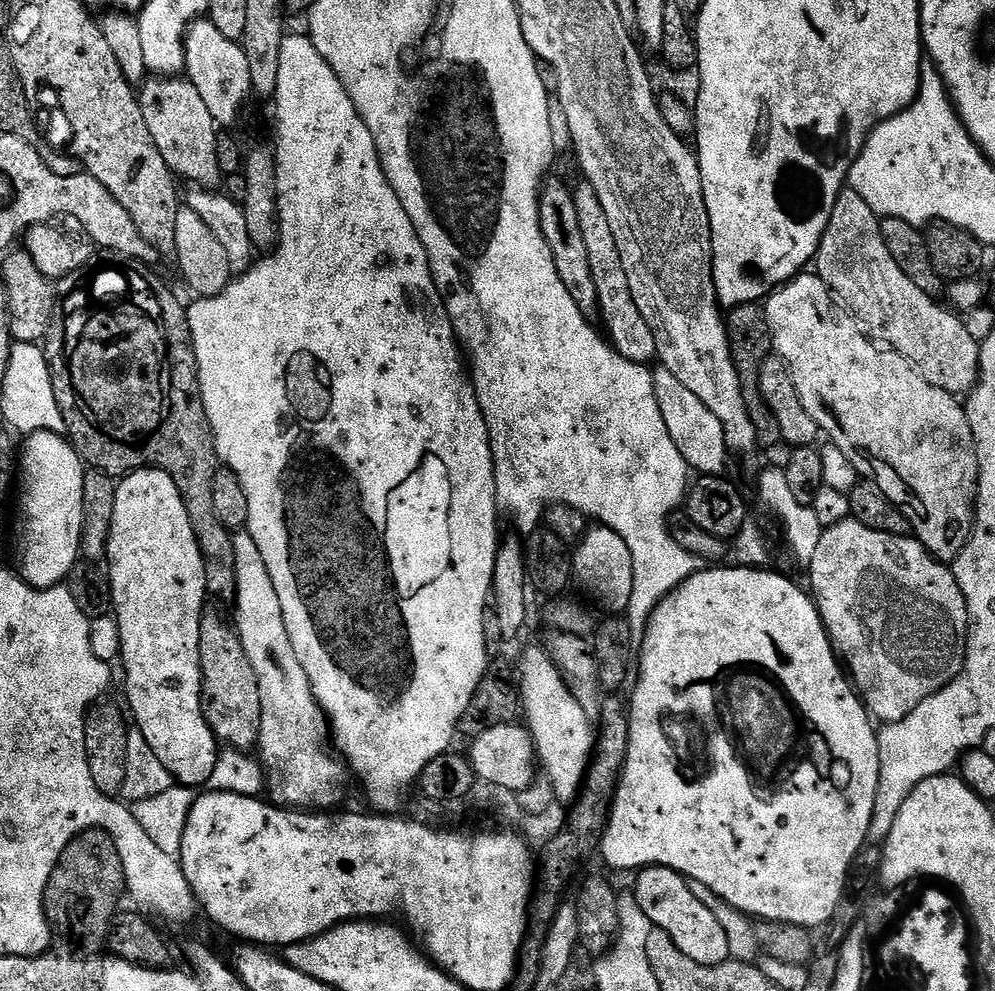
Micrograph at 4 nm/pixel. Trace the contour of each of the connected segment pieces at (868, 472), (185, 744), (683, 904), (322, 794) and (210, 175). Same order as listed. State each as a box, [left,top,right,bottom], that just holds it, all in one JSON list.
[[762,274,978,562],[106,468,218,786],[635,868,733,966],[232,530,350,810],[138,78,222,190]]

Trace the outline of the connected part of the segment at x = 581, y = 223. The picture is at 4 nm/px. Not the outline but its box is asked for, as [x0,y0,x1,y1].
[572,182,657,365]

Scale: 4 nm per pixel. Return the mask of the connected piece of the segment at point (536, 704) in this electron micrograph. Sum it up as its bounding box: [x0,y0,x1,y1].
[522,654,594,805]

